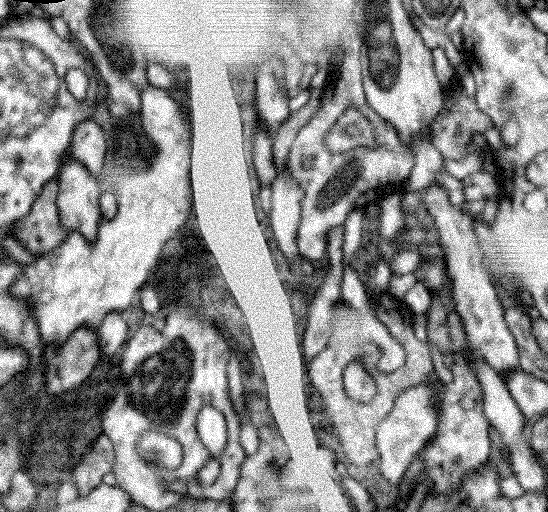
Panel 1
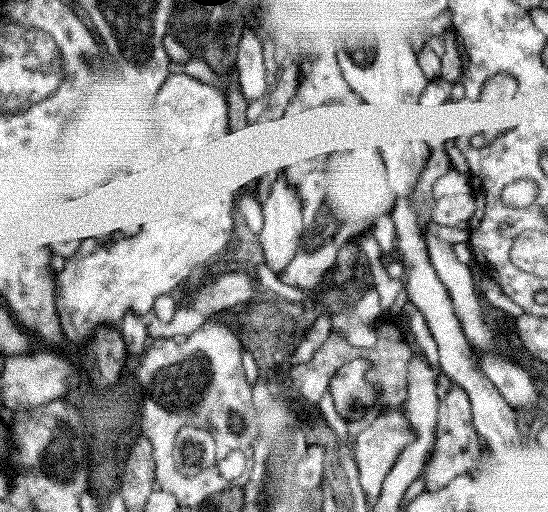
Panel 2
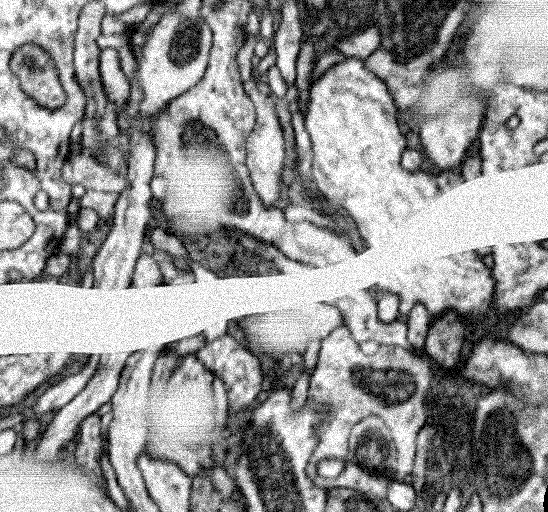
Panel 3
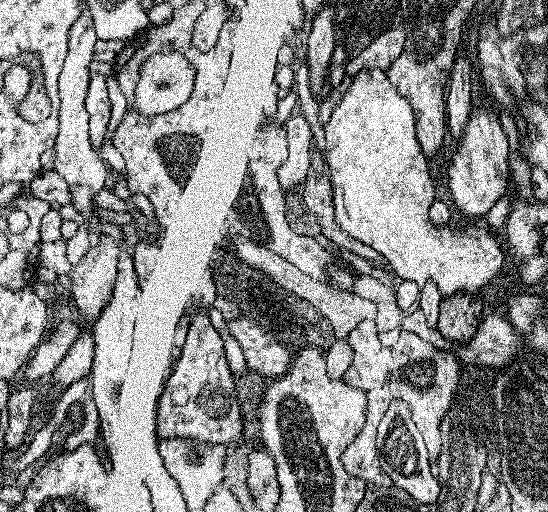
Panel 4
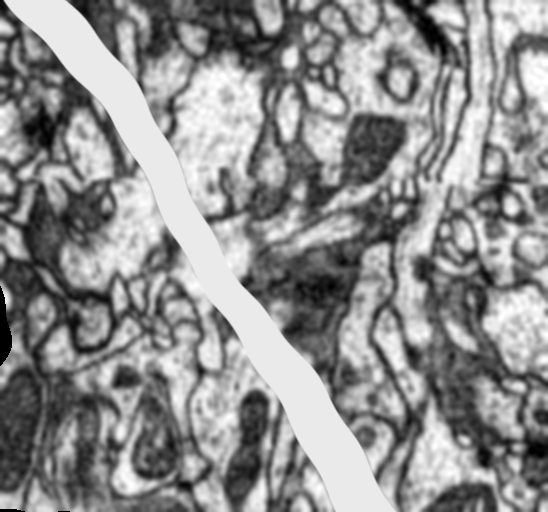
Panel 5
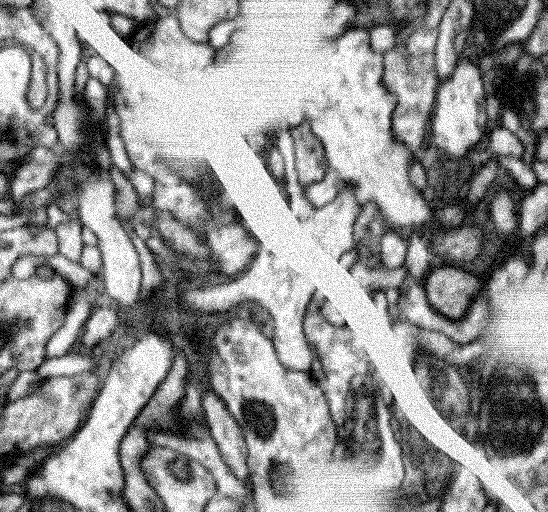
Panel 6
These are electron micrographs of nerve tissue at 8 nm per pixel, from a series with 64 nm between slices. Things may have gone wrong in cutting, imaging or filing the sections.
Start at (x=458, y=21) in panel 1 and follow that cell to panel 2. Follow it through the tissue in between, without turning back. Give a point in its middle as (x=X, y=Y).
(x=435, y=26)

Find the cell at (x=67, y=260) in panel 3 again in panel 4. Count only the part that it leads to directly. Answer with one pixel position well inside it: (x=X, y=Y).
(x=46, y=292)

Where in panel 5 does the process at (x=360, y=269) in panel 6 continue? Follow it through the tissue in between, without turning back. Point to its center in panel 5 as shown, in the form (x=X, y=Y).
(x=174, y=311)

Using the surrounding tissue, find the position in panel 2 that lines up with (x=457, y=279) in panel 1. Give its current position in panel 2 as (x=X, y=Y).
(x=442, y=290)

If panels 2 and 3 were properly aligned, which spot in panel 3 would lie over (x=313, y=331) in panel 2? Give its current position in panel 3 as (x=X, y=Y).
(x=244, y=327)

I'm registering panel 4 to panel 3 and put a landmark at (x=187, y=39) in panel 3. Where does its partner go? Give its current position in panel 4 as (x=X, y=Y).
(x=175, y=68)

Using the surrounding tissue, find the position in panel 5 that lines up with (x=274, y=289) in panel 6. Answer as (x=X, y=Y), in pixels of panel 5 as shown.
(x=244, y=265)

